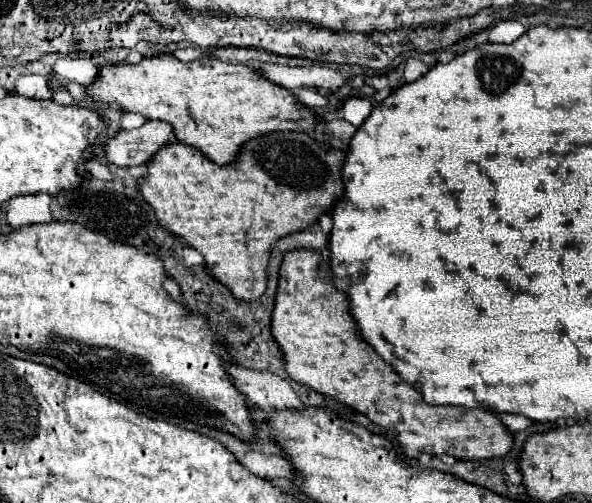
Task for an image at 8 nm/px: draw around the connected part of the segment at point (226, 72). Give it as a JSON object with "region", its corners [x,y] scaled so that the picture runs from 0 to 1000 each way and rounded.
{"region":[[[269,107],[262,115],[242,115],[231,127],[171,131],[160,163],[147,171],[147,187],[174,207],[201,207],[208,223],[231,223],[245,235],[285,243],[292,250],[299,282],[333,294],[363,326],[394,322],[394,310],[400,310],[400,294],[407,290],[407,282],[438,270],[441,262],[512,258],[529,270],[532,258],[532,231],[515,211],[508,211],[488,179],[441,155],[441,147],[427,143],[427,135],[421,131],[387,127],[367,115],[336,115],[313,127],[302,123],[292,107]]]}

